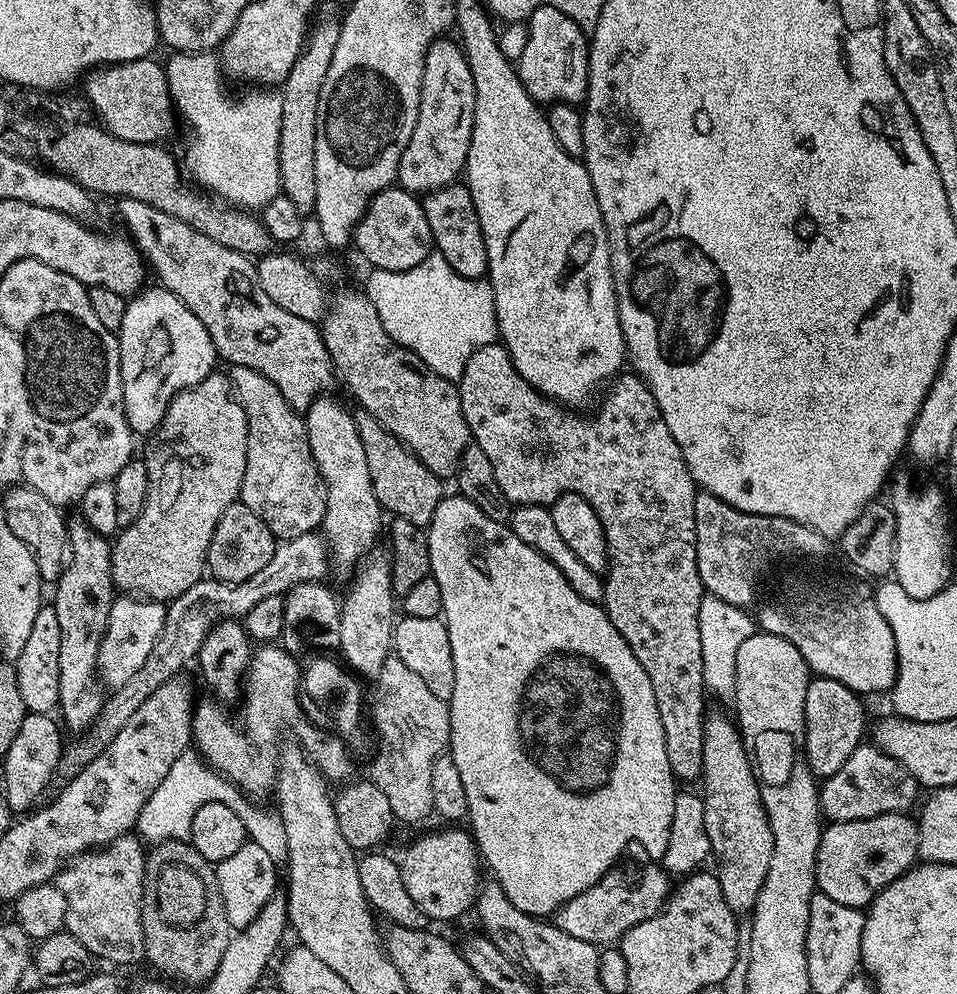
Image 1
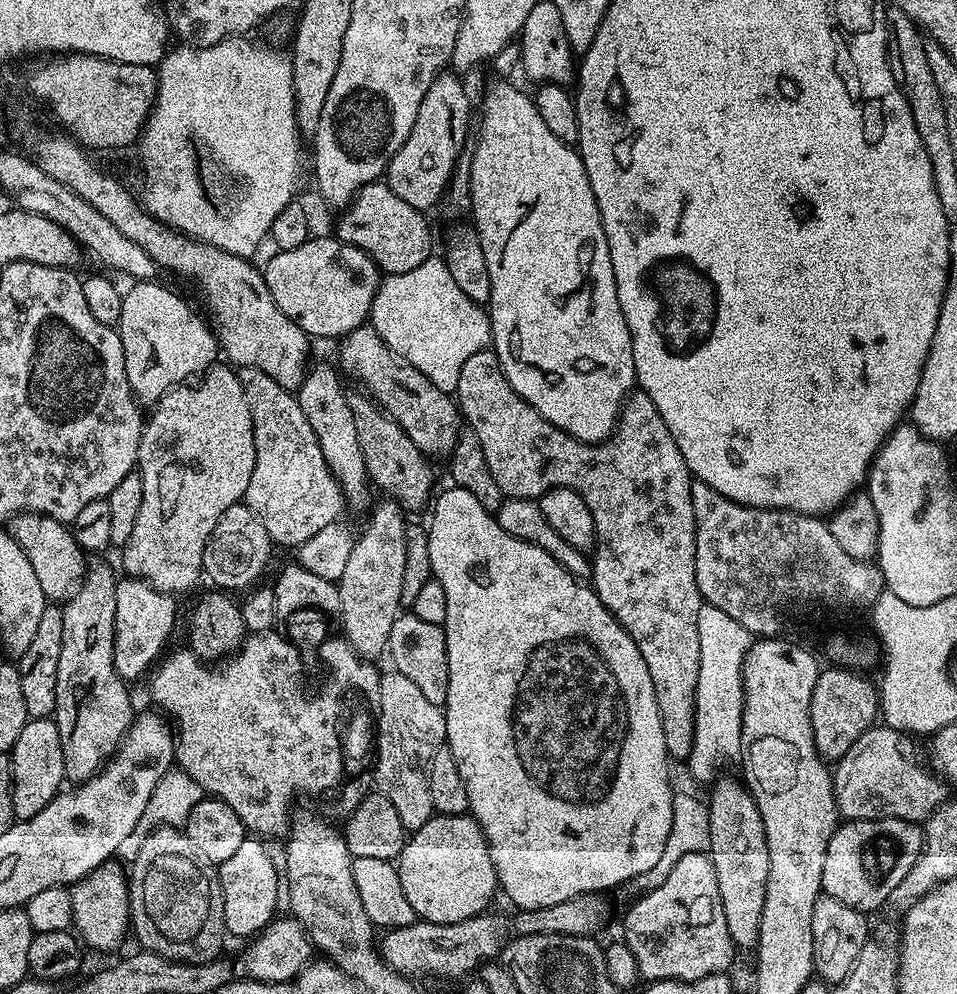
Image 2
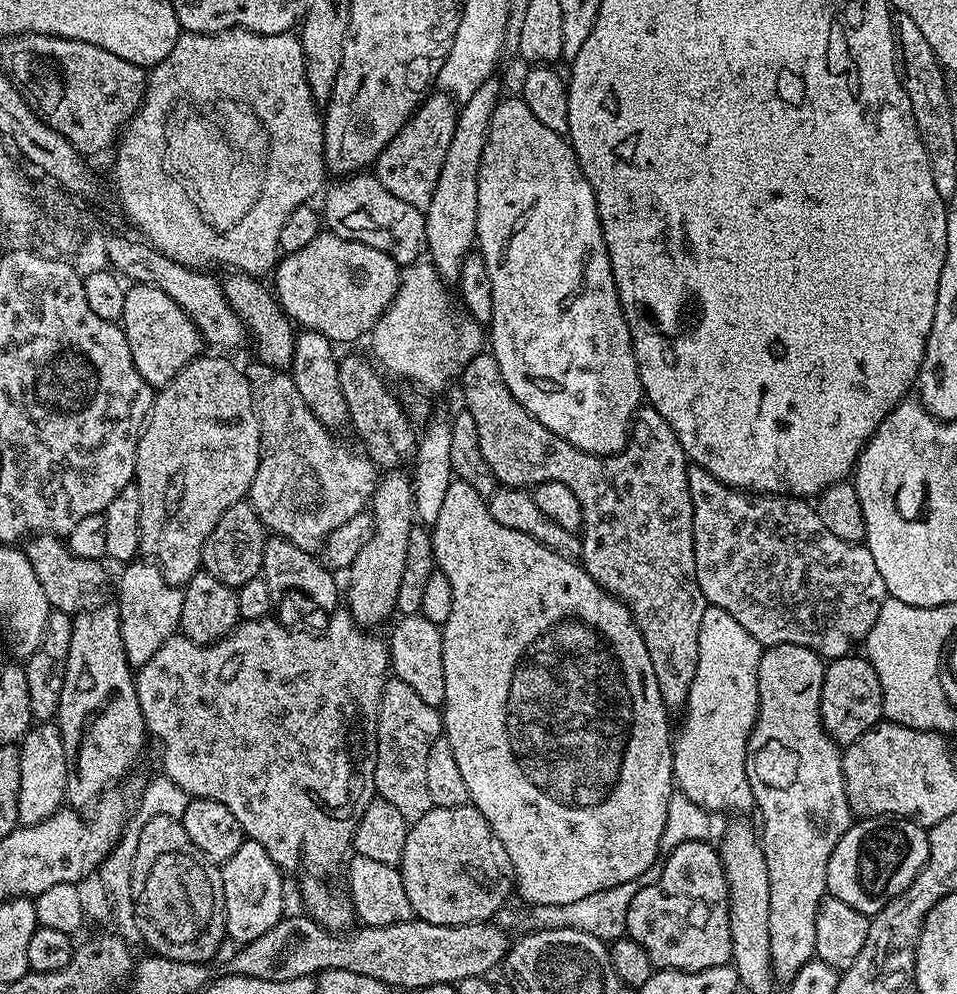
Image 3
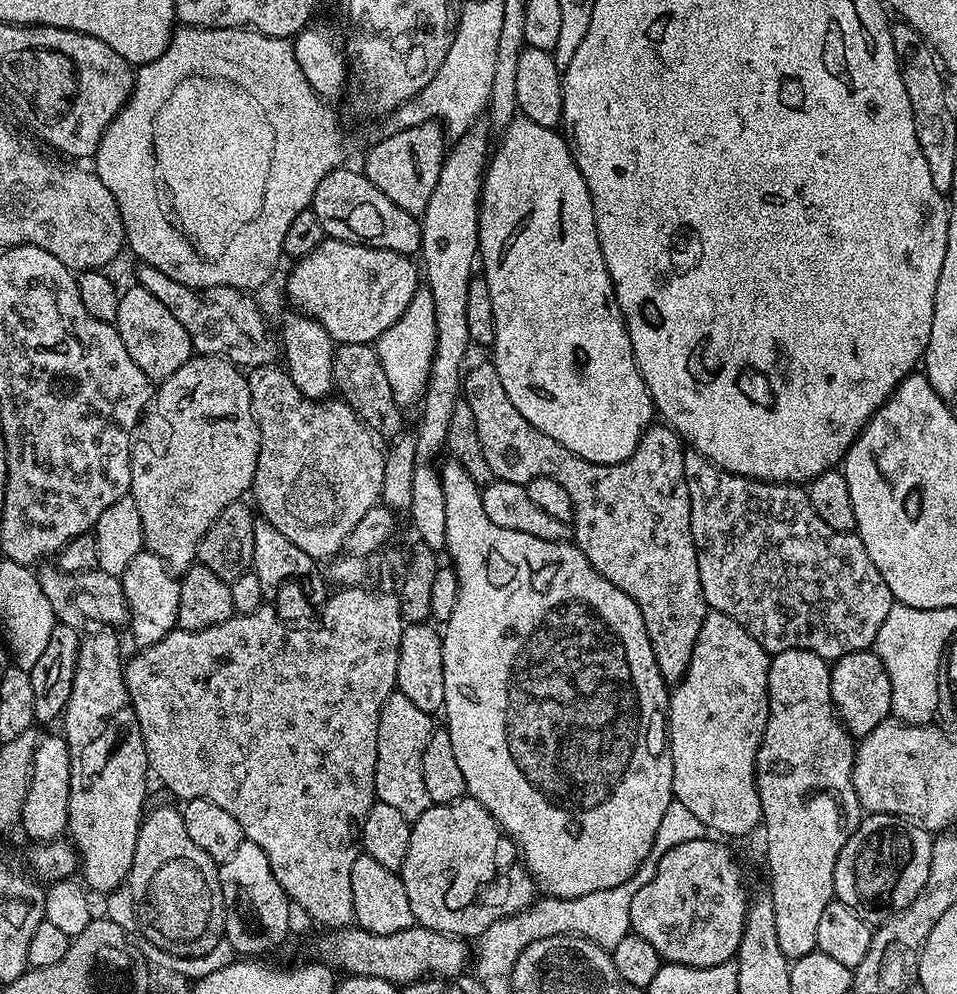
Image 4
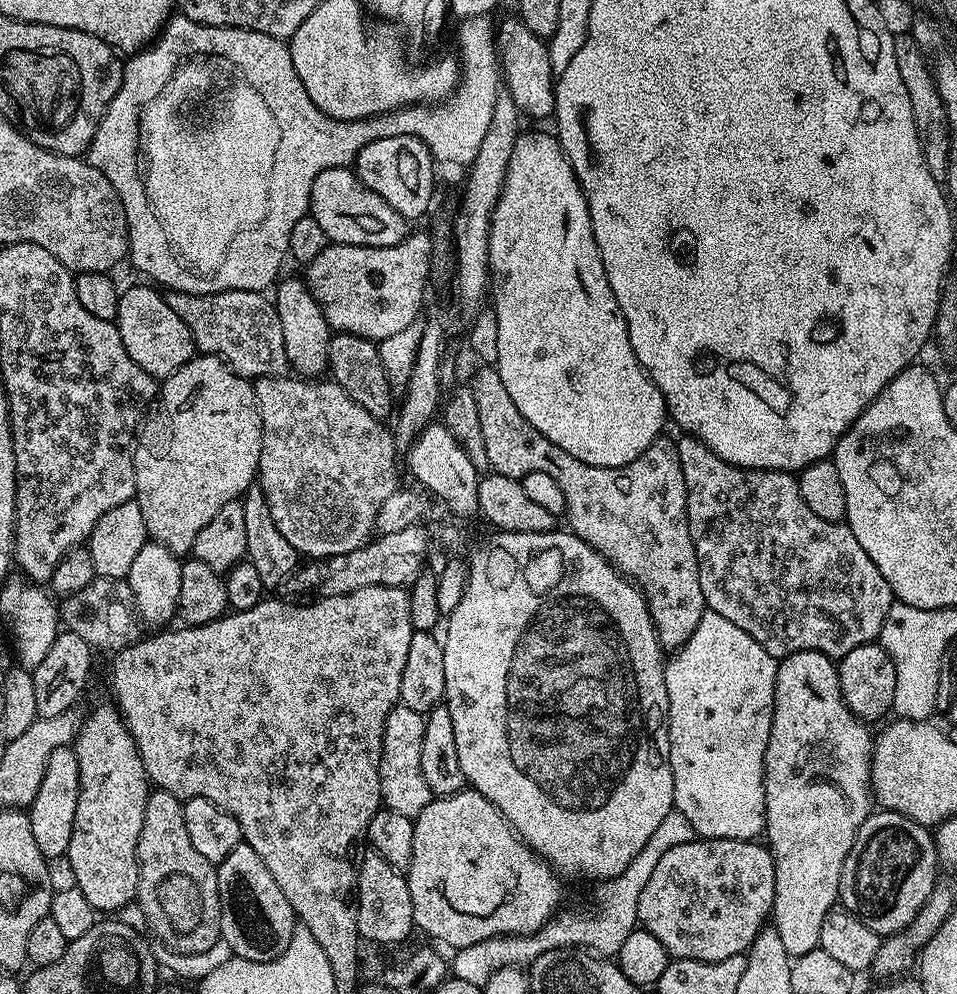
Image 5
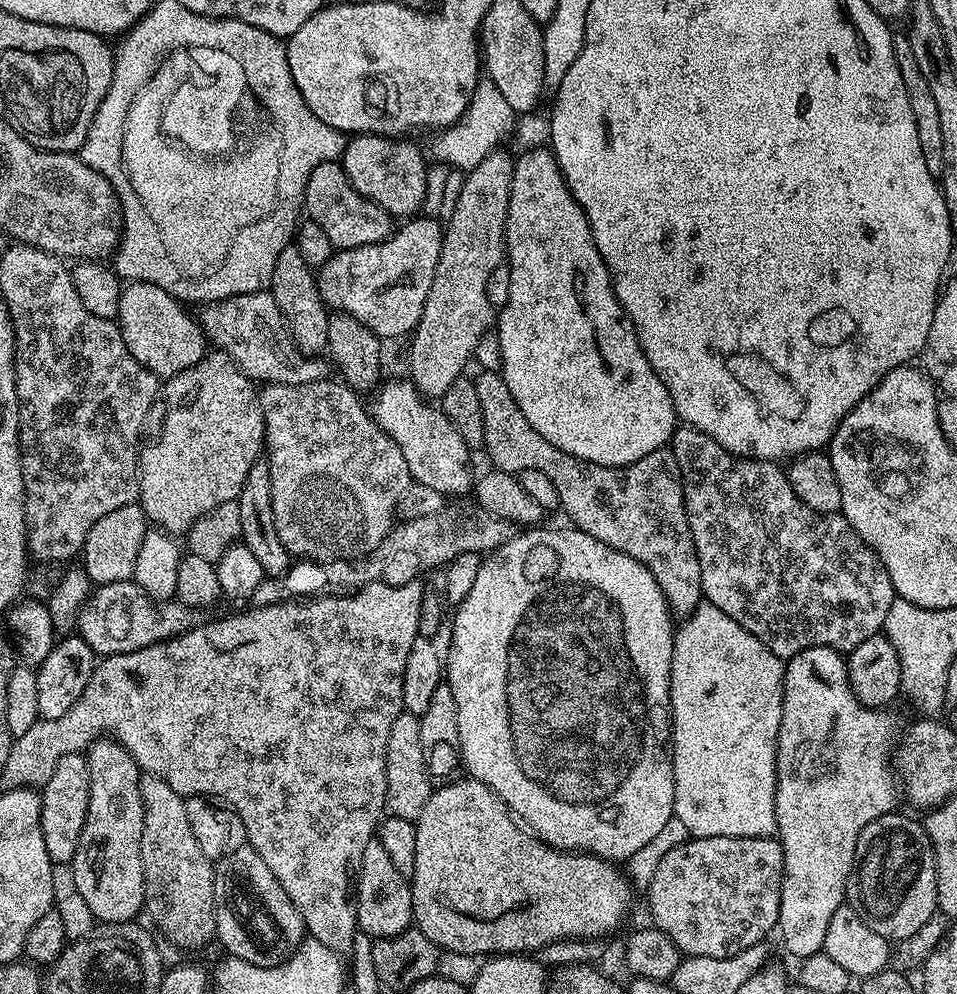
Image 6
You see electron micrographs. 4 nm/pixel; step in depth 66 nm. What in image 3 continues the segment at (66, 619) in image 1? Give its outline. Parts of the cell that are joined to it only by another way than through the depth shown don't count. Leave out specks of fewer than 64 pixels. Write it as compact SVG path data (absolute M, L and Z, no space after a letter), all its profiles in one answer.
M97 603L79 613L72 621L62 698L54 717L66 750L66 800L76 810L95 805L111 789L108 788L111 784L118 783L135 766L146 741L134 669L122 646L120 610L115 603L104 603Z

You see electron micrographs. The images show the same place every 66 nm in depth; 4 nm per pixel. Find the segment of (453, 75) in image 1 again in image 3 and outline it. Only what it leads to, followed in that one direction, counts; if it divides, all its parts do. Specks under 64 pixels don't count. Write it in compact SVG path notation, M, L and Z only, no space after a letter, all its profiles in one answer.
M447 94L429 95L412 113L404 129L388 143L386 150L382 150L374 165L374 174L382 186L386 186L394 198L402 198L402 202L422 213L430 206L431 195L438 184L446 152L453 141L457 113L458 104L453 97Z

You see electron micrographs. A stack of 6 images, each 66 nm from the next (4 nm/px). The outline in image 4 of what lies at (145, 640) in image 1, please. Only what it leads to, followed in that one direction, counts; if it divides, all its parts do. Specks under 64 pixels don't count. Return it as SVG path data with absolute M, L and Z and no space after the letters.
M147 550L139 552L120 575L124 600L128 603L132 636L140 648L149 648L154 642L166 638L177 627L179 579L170 571L158 554Z

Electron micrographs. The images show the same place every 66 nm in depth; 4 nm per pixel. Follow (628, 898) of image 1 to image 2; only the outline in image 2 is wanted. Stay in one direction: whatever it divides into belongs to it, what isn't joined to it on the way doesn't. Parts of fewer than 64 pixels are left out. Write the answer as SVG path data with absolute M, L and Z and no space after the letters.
M586 892L566 902L558 902L558 906L519 909L511 919L487 912L449 924L417 922L405 928L385 931L384 941L381 939L378 944L380 957L398 974L409 978L464 975L467 977L470 974L467 972L474 972L483 962L495 959L512 935L566 934L595 937L596 931L608 920L608 904L604 899L603 895Z

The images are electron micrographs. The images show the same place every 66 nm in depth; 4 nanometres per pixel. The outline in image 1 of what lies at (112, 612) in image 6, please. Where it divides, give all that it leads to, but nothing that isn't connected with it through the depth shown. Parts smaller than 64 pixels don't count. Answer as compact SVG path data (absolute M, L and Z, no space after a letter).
M12 486L3 493L2 510L6 514L6 526L14 530L14 538L18 538L30 550L34 562L38 566L41 581L55 582L60 579L66 567L68 556L68 525L64 520L61 505L50 502L38 494L38 490L23 486Z

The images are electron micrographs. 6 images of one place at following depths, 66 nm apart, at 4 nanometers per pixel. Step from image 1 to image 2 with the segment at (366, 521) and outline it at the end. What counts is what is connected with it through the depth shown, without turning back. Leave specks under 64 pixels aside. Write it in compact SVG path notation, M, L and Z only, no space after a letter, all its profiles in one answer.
M315 364L305 371L304 381L295 389L296 401L310 422L310 430L314 430L314 438L318 438L318 446L322 446L322 456L326 458L328 469L340 483L347 507L367 509L370 504L370 481L366 462L362 458L362 446L358 446L358 429L354 427L354 413L350 411L348 392L340 381L341 373L335 367L332 369L328 364Z

